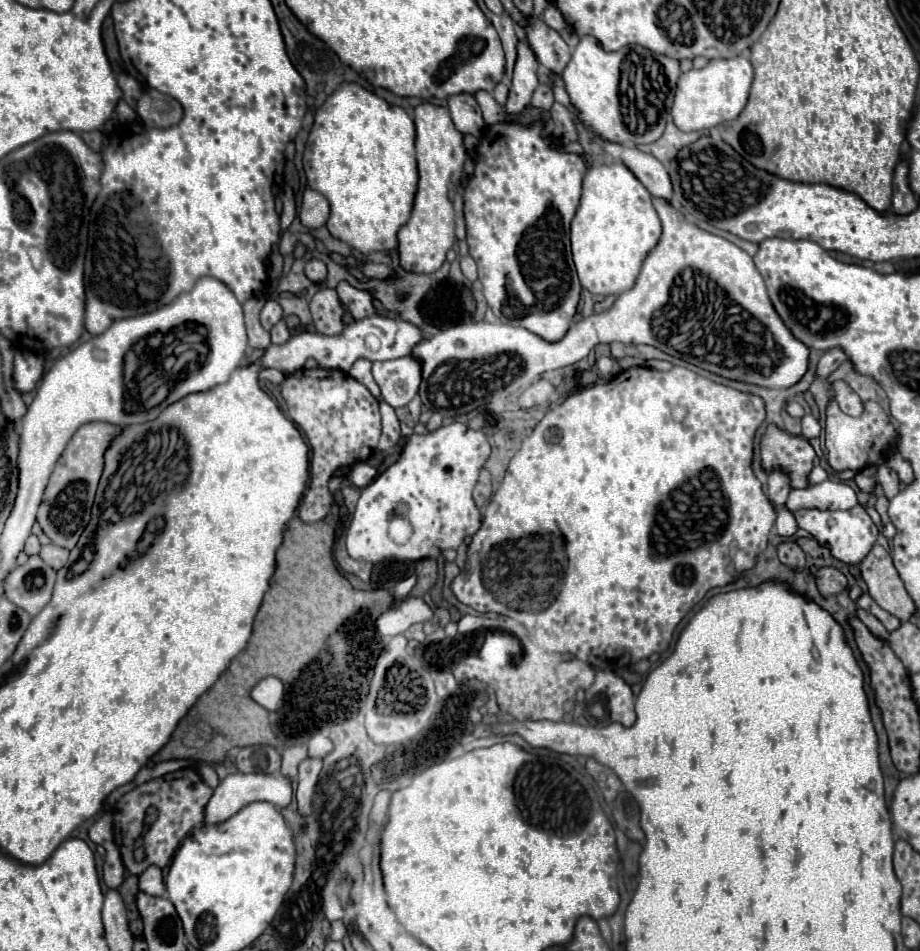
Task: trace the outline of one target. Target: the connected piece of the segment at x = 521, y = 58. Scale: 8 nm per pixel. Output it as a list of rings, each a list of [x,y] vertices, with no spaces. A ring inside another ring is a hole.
[[[520,41],[512,87],[510,87],[510,95],[506,101],[506,113],[516,115],[530,103],[530,97],[532,97],[534,89],[538,87],[536,69],[538,69],[536,55],[532,53],[532,49],[528,49],[528,45],[524,45],[524,41]]]

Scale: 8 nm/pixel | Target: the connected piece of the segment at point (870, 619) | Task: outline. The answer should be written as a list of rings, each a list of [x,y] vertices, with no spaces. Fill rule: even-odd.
[[[856,609],[856,617],[858,617],[858,619],[860,619],[860,621],[862,621],[862,623],[876,635],[876,637],[880,637],[882,641],[888,639],[890,633],[884,629],[884,625],[882,625],[872,613],[868,613],[868,611],[864,611],[864,609]]]

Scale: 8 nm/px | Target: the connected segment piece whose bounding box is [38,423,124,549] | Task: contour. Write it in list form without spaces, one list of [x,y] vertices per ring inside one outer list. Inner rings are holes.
[[[108,423],[82,425],[58,459],[44,493],[44,501],[38,509],[38,525],[54,545],[64,549],[76,547],[82,531],[90,523],[90,509],[94,505],[94,495],[104,471],[104,453],[112,445],[112,439],[122,431],[124,429],[120,429],[118,425]]]

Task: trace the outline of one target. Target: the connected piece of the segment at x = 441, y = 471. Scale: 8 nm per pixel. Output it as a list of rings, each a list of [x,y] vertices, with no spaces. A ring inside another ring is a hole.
[[[462,423],[444,425],[428,435],[410,435],[400,459],[362,489],[346,535],[348,555],[370,563],[390,557],[420,561],[424,557],[440,557],[446,549],[458,549],[464,537],[480,529],[482,515],[472,499],[472,489],[488,455],[490,445],[486,435]],[[396,509],[400,515],[404,511],[412,525],[412,537],[404,545],[388,537],[388,523]]]

